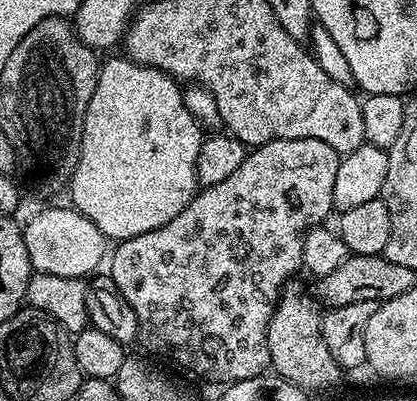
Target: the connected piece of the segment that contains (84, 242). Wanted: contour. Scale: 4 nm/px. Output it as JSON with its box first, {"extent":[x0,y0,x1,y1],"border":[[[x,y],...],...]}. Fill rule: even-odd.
{"extent":[23,205,107,279],"border":[[[66,205],[66,207],[49,207],[46,211],[41,211],[38,215],[31,216],[29,224],[24,224],[23,234],[27,245],[29,265],[34,272],[55,273],[55,277],[75,277],[76,279],[89,277],[100,268],[97,266],[100,265],[101,258],[103,258],[103,263],[107,255],[105,236],[101,234],[98,227],[87,216],[69,205]]]}

